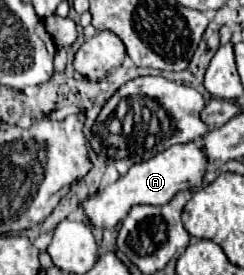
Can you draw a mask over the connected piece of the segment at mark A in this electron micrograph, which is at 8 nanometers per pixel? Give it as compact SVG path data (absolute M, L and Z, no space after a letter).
M186 142L186 144L174 144L166 148L164 152L156 154L154 158L134 164L126 176L118 178L114 184L106 186L100 198L88 198L82 202L82 208L90 222L98 228L114 228L126 212L136 204L152 204L162 206L172 200L172 196L180 190L198 190L202 186L202 178L206 172L208 158L204 154L204 148L198 142Z

